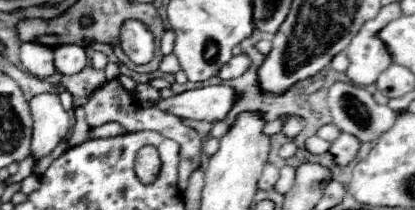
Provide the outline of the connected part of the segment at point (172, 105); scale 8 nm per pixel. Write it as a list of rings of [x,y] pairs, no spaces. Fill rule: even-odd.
[[[228,85],[198,87],[184,91],[170,99],[158,99],[156,107],[168,111],[180,119],[200,119],[200,121],[222,121],[234,107],[238,93]]]

